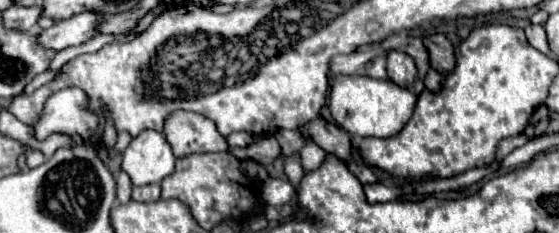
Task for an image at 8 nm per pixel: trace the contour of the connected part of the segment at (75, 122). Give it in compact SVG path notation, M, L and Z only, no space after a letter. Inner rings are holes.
M64 88L48 98L44 114L34 130L38 140L50 136L52 132L64 132L70 134L76 144L88 144L96 124L98 118L86 110L86 94L78 88Z

